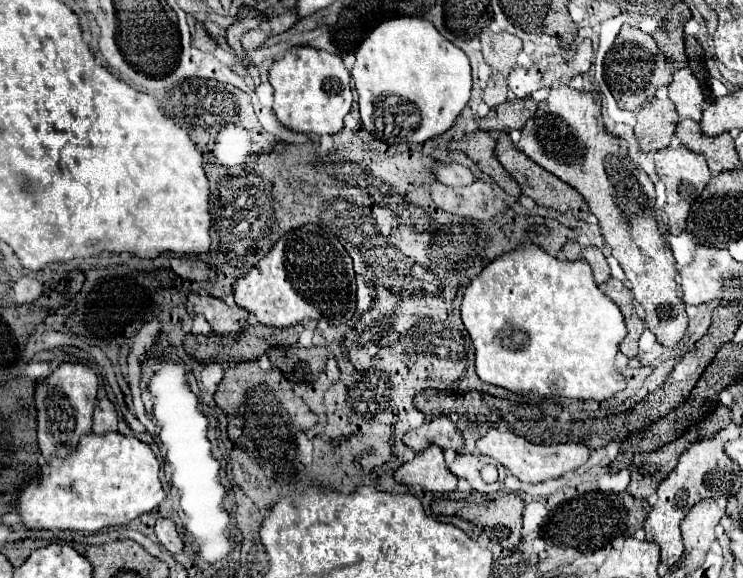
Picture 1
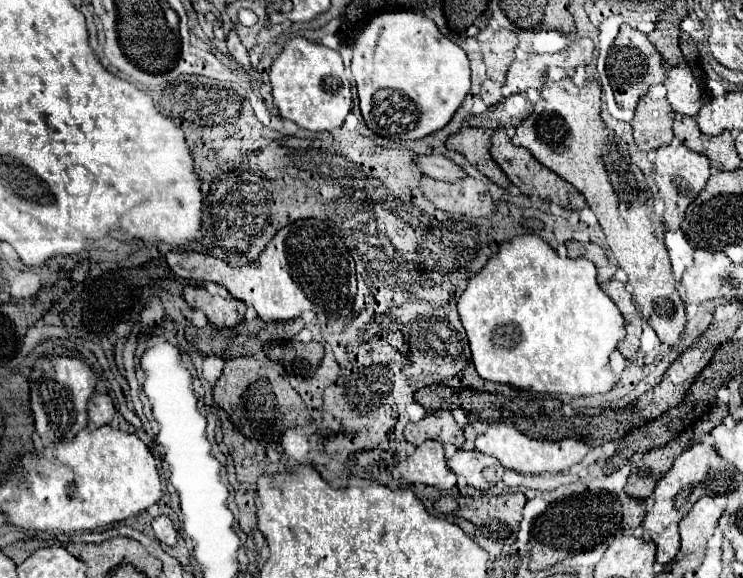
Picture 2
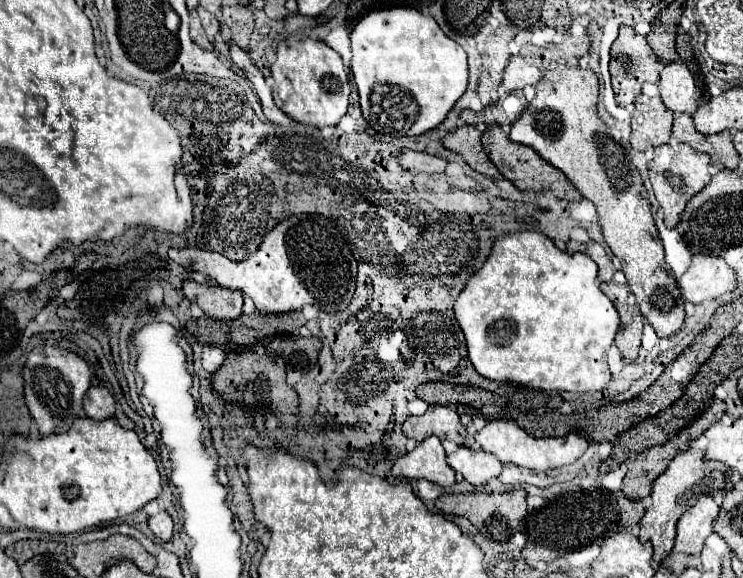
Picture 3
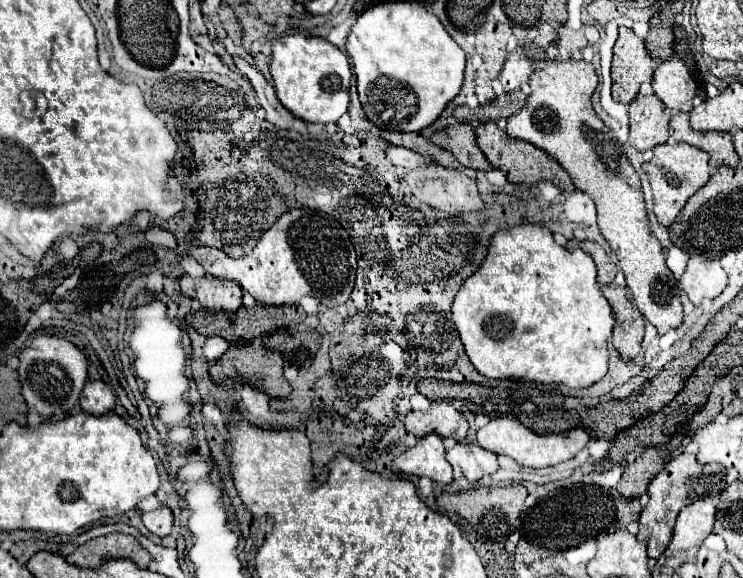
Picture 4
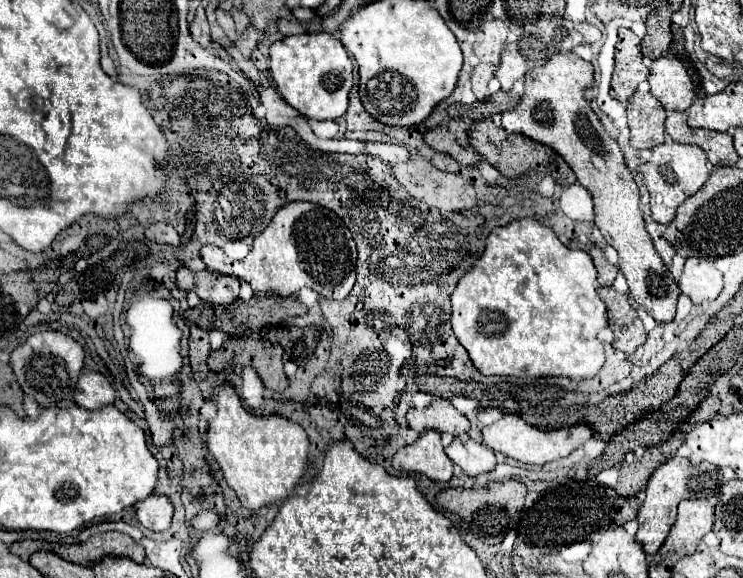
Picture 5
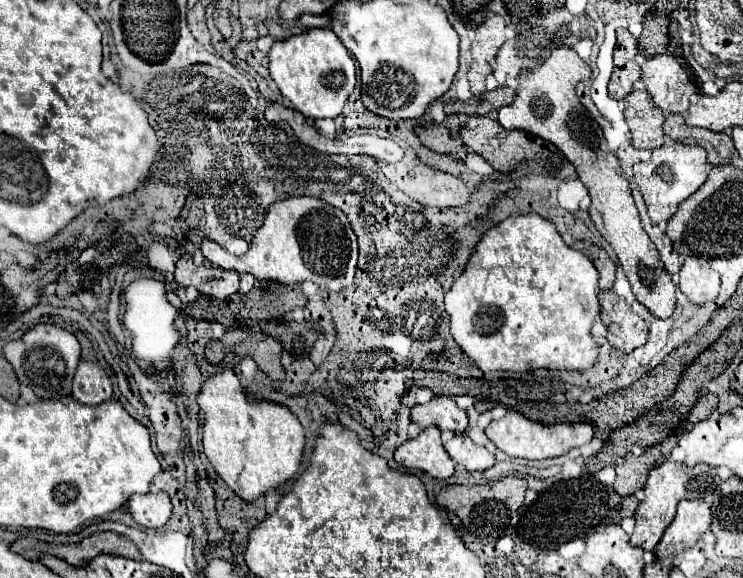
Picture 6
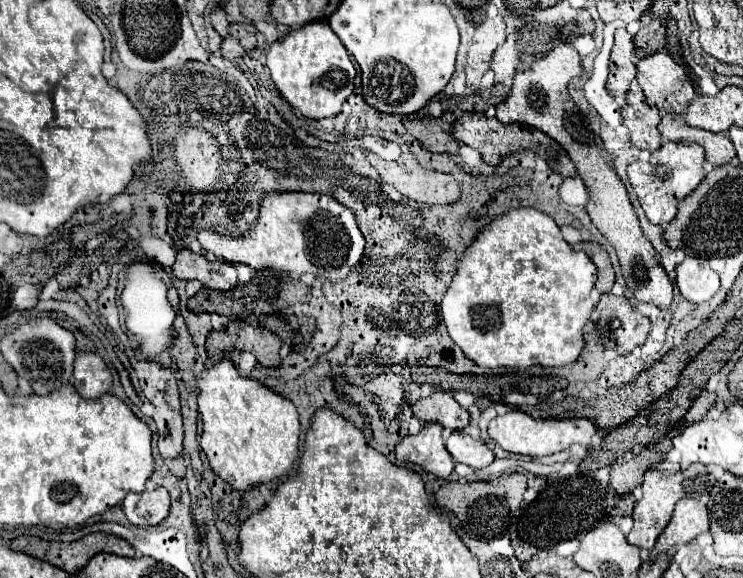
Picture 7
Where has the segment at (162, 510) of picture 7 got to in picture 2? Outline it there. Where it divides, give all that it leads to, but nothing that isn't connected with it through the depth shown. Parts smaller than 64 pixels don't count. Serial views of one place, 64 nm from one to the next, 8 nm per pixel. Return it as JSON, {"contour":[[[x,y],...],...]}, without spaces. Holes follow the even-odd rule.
{"contour":[[[158,516],[158,518],[154,518],[154,522],[152,522],[152,528],[154,528],[154,534],[156,534],[156,538],[162,542],[162,544],[166,544],[166,546],[176,546],[176,530],[174,530],[174,524],[172,524],[172,520],[168,518],[168,516]]]}

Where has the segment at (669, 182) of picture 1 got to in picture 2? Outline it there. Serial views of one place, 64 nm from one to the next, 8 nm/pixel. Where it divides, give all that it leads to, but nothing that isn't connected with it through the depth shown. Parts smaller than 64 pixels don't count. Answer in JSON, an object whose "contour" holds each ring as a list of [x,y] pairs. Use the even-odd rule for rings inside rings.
{"contour":[[[668,144],[658,148],[656,160],[654,160],[654,180],[658,184],[660,196],[664,196],[666,206],[664,206],[664,224],[668,230],[676,232],[680,230],[680,224],[684,222],[684,212],[690,206],[690,202],[700,194],[700,190],[706,186],[706,180],[710,178],[710,164],[704,154],[692,152],[684,144]]]}

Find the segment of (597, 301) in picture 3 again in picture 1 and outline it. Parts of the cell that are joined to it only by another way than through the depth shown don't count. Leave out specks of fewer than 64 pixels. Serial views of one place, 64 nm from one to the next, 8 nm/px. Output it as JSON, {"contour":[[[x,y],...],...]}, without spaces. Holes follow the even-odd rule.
{"contour":[[[520,244],[516,250],[496,258],[494,262],[490,262],[480,276],[476,276],[470,286],[464,292],[464,300],[462,300],[462,322],[474,342],[476,348],[476,372],[480,376],[482,382],[486,384],[494,384],[500,388],[506,388],[514,394],[524,394],[524,396],[538,396],[538,398],[546,398],[546,396],[566,396],[566,398],[576,398],[576,400],[596,400],[596,402],[604,402],[610,400],[616,392],[626,388],[626,378],[620,374],[620,370],[616,368],[616,354],[618,354],[618,346],[620,342],[626,338],[626,326],[624,326],[624,318],[620,308],[598,290],[594,278],[592,278],[592,268],[586,262],[568,262],[568,260],[558,260],[552,258],[550,254],[546,254],[540,246],[536,244]]]}

